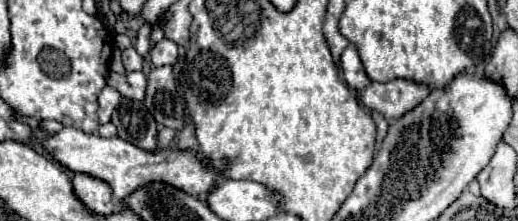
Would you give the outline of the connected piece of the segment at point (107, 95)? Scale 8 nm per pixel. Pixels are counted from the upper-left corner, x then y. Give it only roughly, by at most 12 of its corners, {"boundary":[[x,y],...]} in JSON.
{"boundary":[[104,87],[98,95],[100,125],[120,105],[122,95],[112,87]]}

